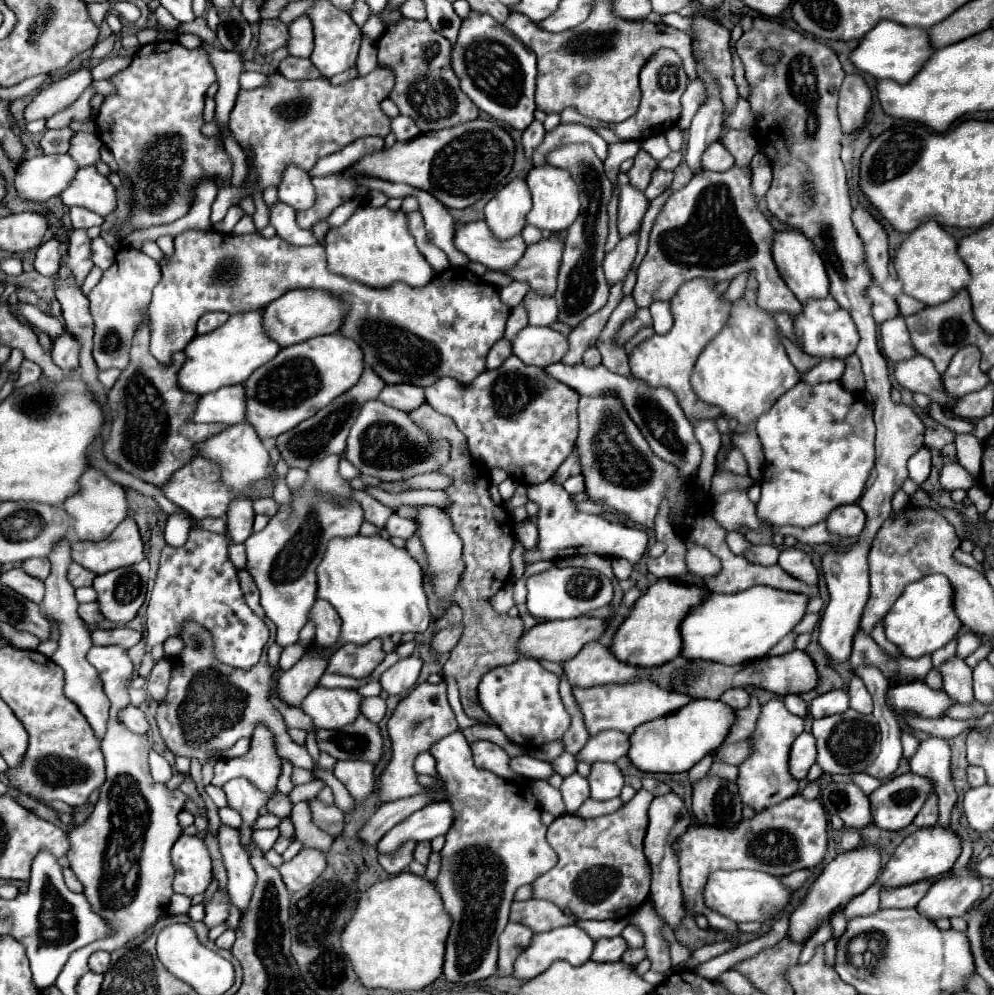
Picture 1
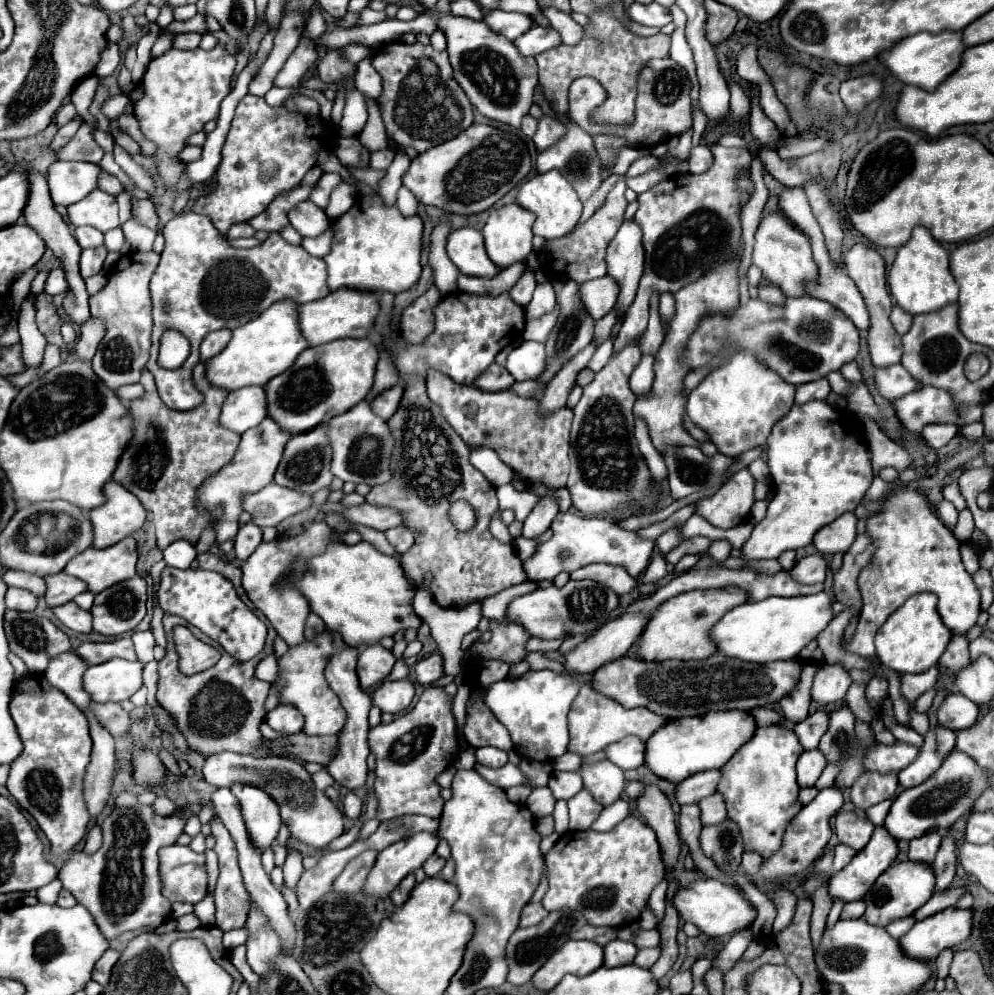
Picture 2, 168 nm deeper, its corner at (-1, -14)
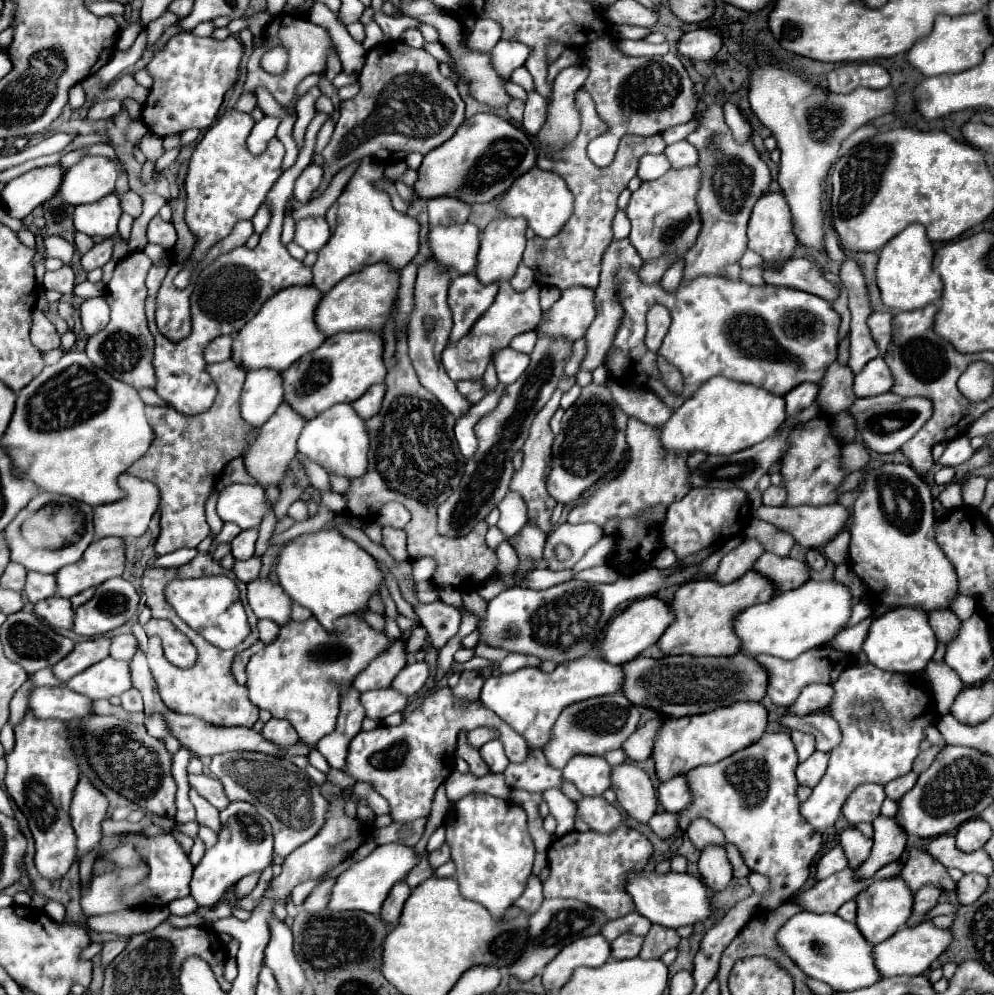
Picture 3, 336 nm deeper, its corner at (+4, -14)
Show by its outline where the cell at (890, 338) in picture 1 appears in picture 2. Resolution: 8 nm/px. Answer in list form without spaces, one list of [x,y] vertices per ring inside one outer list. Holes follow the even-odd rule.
[[[856,244],[852,246],[846,256],[844,256],[844,264],[846,264],[846,274],[856,282],[858,290],[862,292],[866,306],[870,310],[870,330],[868,330],[868,350],[870,350],[870,358],[872,364],[876,368],[882,366],[892,366],[898,364],[902,358],[902,336],[894,330],[894,326],[890,326],[890,310],[892,310],[892,298],[888,294],[888,286],[886,286],[886,262],[884,258],[870,246],[866,244]]]

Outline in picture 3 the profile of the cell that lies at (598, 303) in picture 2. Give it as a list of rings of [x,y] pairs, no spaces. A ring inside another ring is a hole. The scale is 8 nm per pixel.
[[[573,286],[545,312],[545,322],[535,328],[537,336],[561,338],[575,342],[595,318],[595,290]]]

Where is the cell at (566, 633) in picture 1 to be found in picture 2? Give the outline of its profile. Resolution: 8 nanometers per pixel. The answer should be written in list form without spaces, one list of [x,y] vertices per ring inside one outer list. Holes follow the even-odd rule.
[[[622,614],[606,622],[596,634],[564,654],[564,668],[580,674],[592,674],[602,664],[622,658],[632,642],[638,640],[646,622],[648,616],[642,614]]]

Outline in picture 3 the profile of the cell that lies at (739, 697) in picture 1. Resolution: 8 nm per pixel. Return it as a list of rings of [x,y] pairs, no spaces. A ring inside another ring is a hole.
[[[813,712],[809,716],[781,716],[779,718],[781,726],[787,726],[789,730],[803,730],[807,734],[813,734],[817,740],[817,750],[821,752],[831,752],[839,742],[841,742],[841,732],[837,722],[827,714]]]

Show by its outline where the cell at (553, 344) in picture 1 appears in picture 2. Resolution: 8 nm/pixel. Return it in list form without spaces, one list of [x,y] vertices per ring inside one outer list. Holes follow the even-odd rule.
[[[522,342],[514,348],[506,362],[508,372],[518,380],[534,380],[546,368],[546,350],[540,342]]]

